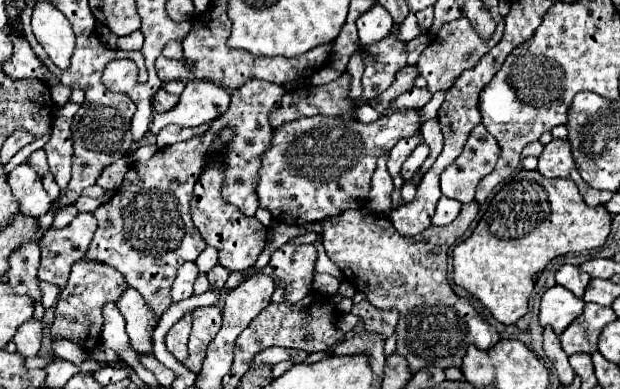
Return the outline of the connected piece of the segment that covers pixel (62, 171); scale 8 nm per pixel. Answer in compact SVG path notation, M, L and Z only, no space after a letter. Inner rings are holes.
M67 102L59 108L59 118L55 120L51 140L43 148L49 158L49 170L55 174L61 192L67 188L71 178L71 158L73 158L73 140L71 140L71 120L77 114L79 104Z

